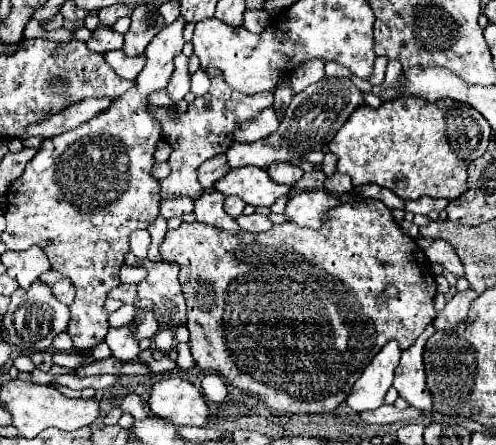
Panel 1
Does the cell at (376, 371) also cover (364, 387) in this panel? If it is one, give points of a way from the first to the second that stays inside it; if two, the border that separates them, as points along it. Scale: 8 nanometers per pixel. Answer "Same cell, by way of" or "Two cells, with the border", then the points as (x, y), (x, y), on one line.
Same cell, by way of (373, 380)

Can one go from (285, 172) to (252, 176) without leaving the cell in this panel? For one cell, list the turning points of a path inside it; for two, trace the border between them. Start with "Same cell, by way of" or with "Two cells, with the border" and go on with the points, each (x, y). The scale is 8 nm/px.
Two cells, with the border (267, 168), (268, 175), (274, 181), (277, 181), (281, 184), (293, 186)

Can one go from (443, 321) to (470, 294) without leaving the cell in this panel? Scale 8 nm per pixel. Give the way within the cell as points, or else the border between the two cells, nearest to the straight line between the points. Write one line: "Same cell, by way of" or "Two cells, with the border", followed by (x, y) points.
Same cell, by way of (442, 318)

